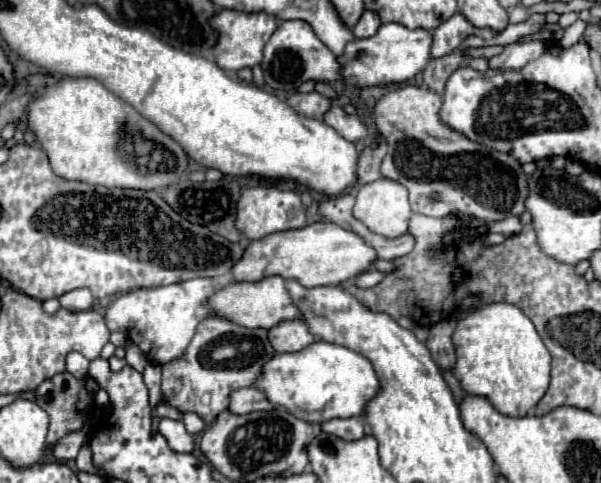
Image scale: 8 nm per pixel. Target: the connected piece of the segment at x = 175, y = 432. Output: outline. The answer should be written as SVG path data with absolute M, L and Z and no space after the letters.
M160 419L158 433L168 441L168 447L170 447L172 451L192 453L192 449L194 449L194 439L190 437L190 433L186 431L186 427L184 427L182 421Z

